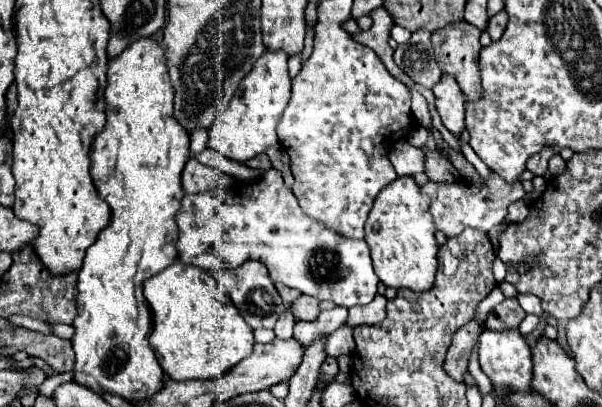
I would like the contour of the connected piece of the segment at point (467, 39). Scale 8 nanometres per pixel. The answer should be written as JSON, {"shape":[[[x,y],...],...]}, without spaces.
{"shape":[[[466,20],[460,22],[452,22],[436,32],[432,32],[432,46],[434,46],[434,56],[436,62],[442,70],[442,74],[452,74],[460,86],[460,90],[464,92],[468,102],[478,102],[482,96],[482,84],[480,84],[480,64],[478,64],[478,56],[480,56],[480,30],[472,24],[468,24]]]}

